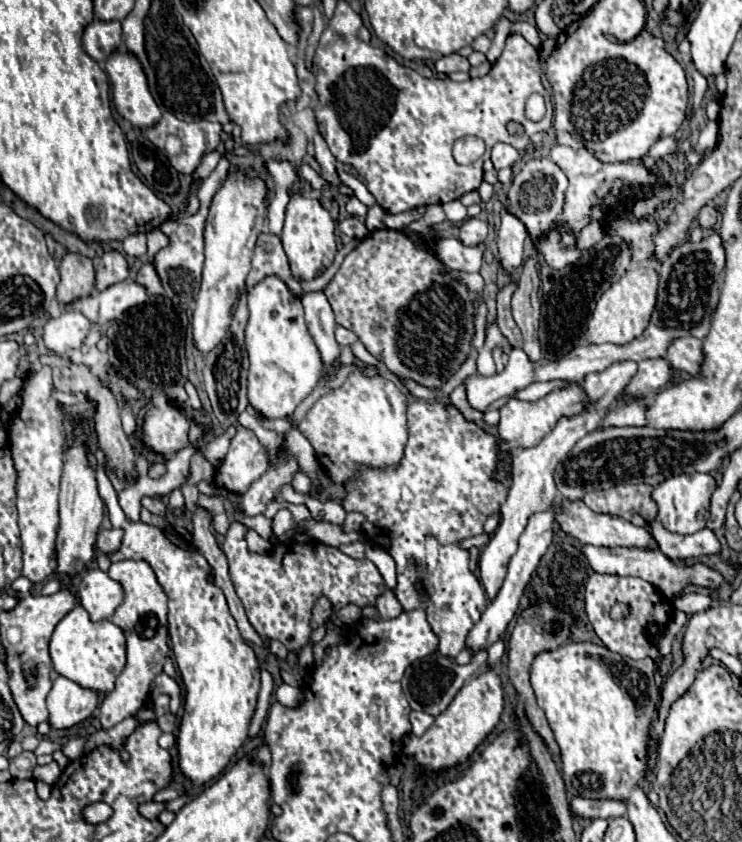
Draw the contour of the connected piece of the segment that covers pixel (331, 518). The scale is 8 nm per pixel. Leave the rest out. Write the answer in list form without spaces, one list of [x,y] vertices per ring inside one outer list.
[[[322,500],[322,506],[324,506],[324,520],[326,522],[338,524],[338,526],[344,522],[346,512],[344,512],[344,508],[338,502],[334,502],[334,500]]]

